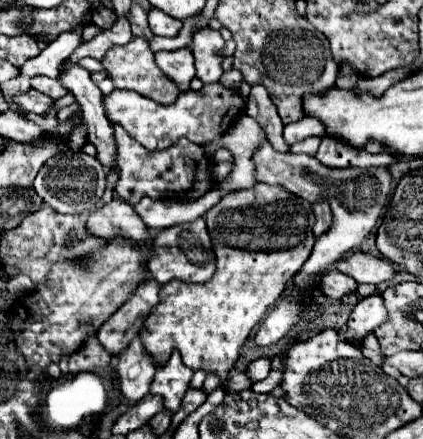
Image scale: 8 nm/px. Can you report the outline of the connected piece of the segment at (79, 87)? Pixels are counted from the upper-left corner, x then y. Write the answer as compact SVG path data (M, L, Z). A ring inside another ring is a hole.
M70 60L64 62L66 68L60 70L58 80L62 82L64 88L68 88L78 104L82 106L82 116L84 124L90 136L90 142L98 150L98 160L104 164L108 170L118 168L118 152L116 152L116 140L114 132L110 126L110 120L106 120L104 114L104 104L102 104L102 92L98 86L90 80L90 72L82 68L78 62L72 64Z

